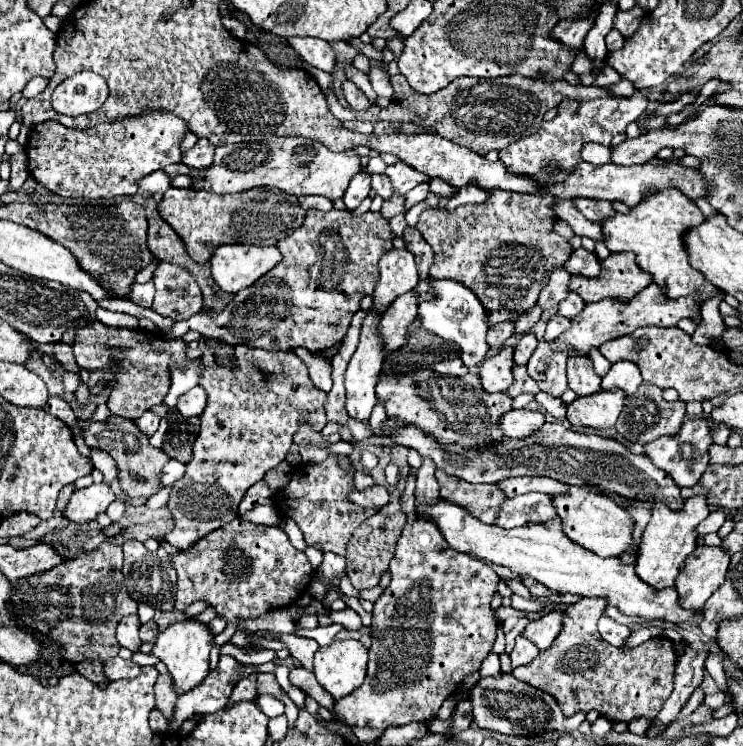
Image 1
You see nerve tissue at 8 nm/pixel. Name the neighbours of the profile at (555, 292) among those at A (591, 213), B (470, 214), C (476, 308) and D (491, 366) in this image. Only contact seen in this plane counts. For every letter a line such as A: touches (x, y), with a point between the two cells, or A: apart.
A: apart
B: touches (546, 283)
C: apart
D: apart

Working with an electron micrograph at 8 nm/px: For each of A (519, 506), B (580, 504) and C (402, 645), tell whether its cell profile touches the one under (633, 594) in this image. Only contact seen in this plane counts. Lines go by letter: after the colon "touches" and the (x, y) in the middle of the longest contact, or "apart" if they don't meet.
A: touches (524, 523)
B: touches (580, 543)
C: touches (445, 538)

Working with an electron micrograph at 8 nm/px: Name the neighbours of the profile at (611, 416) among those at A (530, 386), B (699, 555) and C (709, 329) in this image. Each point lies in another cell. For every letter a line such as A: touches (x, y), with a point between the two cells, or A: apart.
A: apart
B: apart
C: apart

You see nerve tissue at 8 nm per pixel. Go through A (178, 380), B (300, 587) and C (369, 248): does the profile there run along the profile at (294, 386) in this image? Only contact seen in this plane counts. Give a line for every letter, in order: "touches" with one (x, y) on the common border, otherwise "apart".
A: touches (200, 372)
B: touches (207, 534)
C: touches (262, 347)

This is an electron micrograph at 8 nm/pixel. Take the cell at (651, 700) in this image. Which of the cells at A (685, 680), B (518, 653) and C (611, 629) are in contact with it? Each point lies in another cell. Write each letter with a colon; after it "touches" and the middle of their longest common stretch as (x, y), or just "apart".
A: touches (673, 687)
B: touches (529, 662)
C: touches (601, 636)

